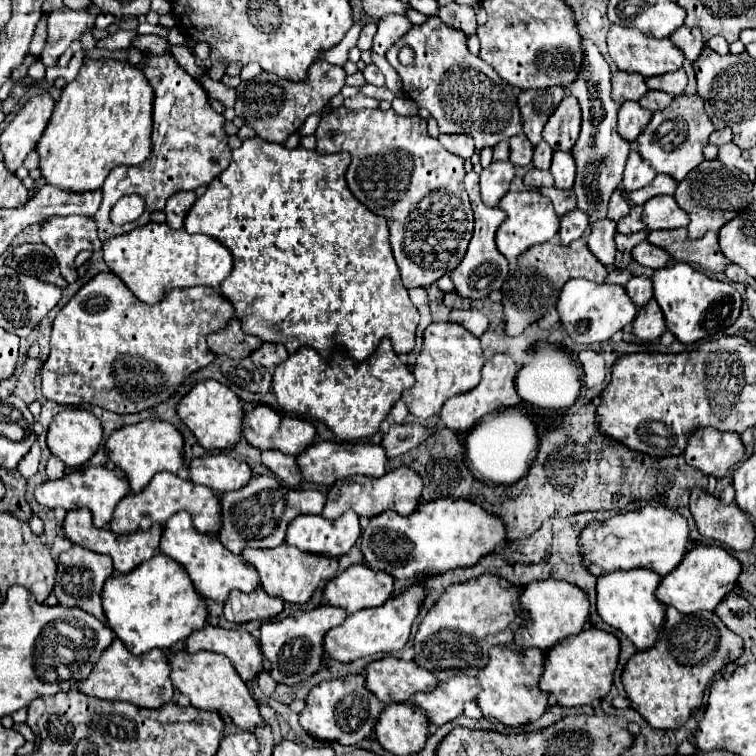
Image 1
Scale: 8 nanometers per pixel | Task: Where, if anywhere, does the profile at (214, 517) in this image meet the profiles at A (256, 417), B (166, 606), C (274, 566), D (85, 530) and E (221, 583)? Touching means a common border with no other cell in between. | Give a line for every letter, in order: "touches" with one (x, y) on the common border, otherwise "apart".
A: apart
B: apart
C: apart
D: touches (134, 531)
E: touches (192, 521)

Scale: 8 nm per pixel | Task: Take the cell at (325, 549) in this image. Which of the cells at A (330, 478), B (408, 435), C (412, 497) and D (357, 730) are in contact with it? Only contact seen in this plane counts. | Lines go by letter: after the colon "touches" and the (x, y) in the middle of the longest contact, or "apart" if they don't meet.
A: apart
B: apart
C: touches (341, 515)
D: apart

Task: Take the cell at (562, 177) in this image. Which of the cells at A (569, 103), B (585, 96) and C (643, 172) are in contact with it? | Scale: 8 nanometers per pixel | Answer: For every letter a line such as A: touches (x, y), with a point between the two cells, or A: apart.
A: touches (562, 150)
B: touches (575, 168)
C: apart

